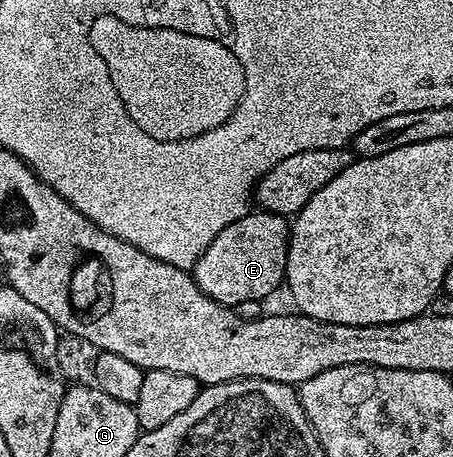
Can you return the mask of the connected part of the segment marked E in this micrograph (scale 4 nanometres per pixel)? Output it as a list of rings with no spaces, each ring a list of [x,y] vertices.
[[[264,209],[254,210],[239,221],[227,225],[227,229],[223,229],[223,233],[219,233],[219,237],[215,237],[211,245],[207,245],[203,257],[199,257],[199,261],[191,269],[193,280],[203,293],[207,293],[207,297],[219,301],[224,307],[235,309],[243,301],[268,300],[268,295],[285,282],[290,226],[290,220],[286,216]]]

